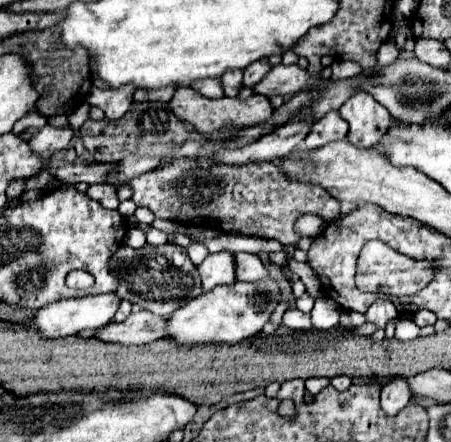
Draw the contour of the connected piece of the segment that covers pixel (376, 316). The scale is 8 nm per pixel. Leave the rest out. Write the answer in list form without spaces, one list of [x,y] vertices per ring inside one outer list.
[[[377,300],[369,306],[369,310],[365,312],[365,318],[367,318],[367,322],[375,324],[377,328],[385,328],[389,320],[397,318],[397,308],[389,300]]]

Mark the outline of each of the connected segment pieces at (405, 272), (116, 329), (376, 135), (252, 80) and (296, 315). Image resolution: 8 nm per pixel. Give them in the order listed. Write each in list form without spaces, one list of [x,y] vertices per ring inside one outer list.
[[[371,240],[365,244],[359,256],[359,288],[363,292],[383,292],[383,294],[395,294],[395,296],[405,296],[405,294],[415,294],[423,286],[427,286],[433,278],[433,264],[429,262],[417,262],[411,260],[387,244],[379,240]]]
[[[147,310],[133,312],[123,322],[111,322],[105,328],[95,330],[95,338],[103,342],[119,342],[119,344],[149,344],[165,336],[165,320],[163,316],[155,316]]]
[[[357,92],[351,96],[339,114],[349,122],[347,140],[359,148],[371,148],[379,142],[381,134],[391,126],[391,114],[371,94]]]
[[[253,62],[251,66],[245,68],[245,78],[243,84],[245,86],[255,86],[259,80],[263,80],[267,76],[267,72],[271,70],[271,64],[263,64],[263,62]]]
[[[287,310],[283,314],[283,324],[293,330],[309,330],[311,328],[311,316],[303,314],[299,310]]]

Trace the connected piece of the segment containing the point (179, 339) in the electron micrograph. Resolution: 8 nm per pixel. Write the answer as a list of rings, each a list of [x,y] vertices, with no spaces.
[[[273,278],[259,280],[257,284],[235,282],[231,286],[217,286],[189,300],[167,318],[167,338],[177,344],[237,344],[255,336],[277,304],[279,286]]]

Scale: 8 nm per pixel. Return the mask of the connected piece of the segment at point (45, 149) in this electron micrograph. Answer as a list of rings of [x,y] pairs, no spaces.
[[[45,124],[29,140],[29,146],[31,146],[31,150],[35,150],[35,154],[39,158],[47,158],[49,160],[53,154],[57,154],[59,150],[67,148],[67,144],[73,138],[73,134],[75,132],[71,128],[55,128],[51,124]]]

